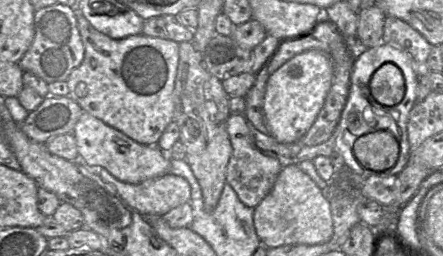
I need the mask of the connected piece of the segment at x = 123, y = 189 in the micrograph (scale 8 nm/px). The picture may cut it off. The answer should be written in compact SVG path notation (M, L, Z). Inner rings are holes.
M91 166L89 171L112 184L121 199L145 217L161 217L191 200L191 188L187 180L170 172L131 184L118 180L100 166Z

